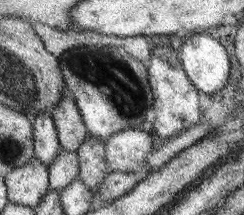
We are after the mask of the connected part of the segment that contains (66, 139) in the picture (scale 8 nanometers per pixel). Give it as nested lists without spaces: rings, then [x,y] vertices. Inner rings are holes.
[[[64,86],[58,104],[50,111],[62,150],[77,152],[78,147],[87,139],[88,133],[74,96],[67,86]]]

